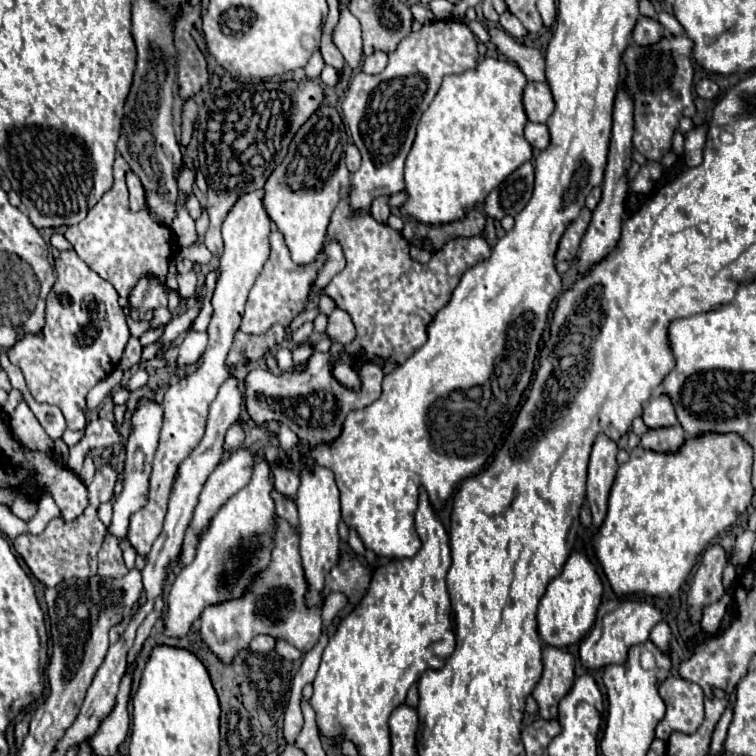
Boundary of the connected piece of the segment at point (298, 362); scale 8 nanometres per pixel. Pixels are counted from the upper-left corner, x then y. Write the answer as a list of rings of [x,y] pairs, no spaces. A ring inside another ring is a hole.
[[[308,344],[296,346],[296,348],[294,348],[294,352],[292,352],[292,358],[294,358],[294,368],[304,366],[304,364],[306,364],[306,360],[312,356],[312,352],[314,352],[314,350],[312,350]]]

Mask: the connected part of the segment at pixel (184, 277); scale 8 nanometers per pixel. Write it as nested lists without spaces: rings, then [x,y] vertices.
[[[194,272],[178,274],[178,286],[180,286],[180,294],[182,294],[184,298],[194,296],[194,290],[196,290],[196,274],[194,274]]]

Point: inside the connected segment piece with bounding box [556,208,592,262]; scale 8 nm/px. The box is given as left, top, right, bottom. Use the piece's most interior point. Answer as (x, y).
(569, 243)

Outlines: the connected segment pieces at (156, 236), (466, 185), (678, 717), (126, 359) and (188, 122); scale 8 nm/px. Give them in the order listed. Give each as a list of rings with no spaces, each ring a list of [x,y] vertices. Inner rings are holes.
[[[118,154],[114,162],[114,186],[94,208],[88,210],[88,216],[82,222],[68,226],[64,232],[80,260],[84,260],[100,278],[108,280],[120,296],[128,296],[144,274],[154,274],[164,282],[170,266],[170,256],[176,252],[172,231],[168,226],[154,222],[146,210],[130,212],[128,190],[124,182],[124,174],[128,170],[130,168],[126,160]],[[128,236],[134,236],[134,242]]]
[[[484,56],[476,68],[444,78],[442,88],[420,118],[414,146],[406,158],[404,180],[408,200],[402,206],[404,214],[424,224],[446,224],[464,218],[466,210],[482,204],[490,190],[532,158],[532,146],[524,140],[524,124],[528,122],[522,102],[524,84],[528,84],[528,78],[520,72],[518,64],[498,56]]]
[[[668,676],[660,686],[660,696],[666,702],[666,716],[656,726],[656,738],[668,740],[678,730],[684,734],[696,732],[704,720],[704,694],[702,688],[680,676]]]
[[[130,338],[128,346],[126,346],[124,354],[122,354],[122,360],[120,360],[120,368],[124,372],[128,372],[134,364],[138,364],[140,362],[140,352],[142,352],[142,346],[140,346],[138,338]]]
[[[190,98],[182,106],[182,146],[188,146],[188,142],[192,138],[196,116],[198,116],[198,106],[196,106],[194,98]]]

